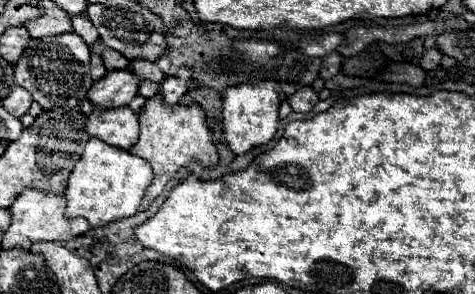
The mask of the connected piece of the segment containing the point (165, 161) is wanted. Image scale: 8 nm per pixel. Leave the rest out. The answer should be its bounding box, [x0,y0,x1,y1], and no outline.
[130,92,218,210]

